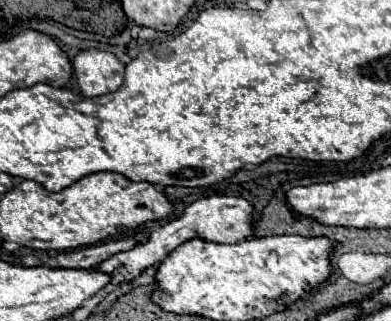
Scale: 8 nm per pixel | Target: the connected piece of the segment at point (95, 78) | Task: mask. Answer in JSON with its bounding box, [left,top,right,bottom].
[73,50,125,98]

